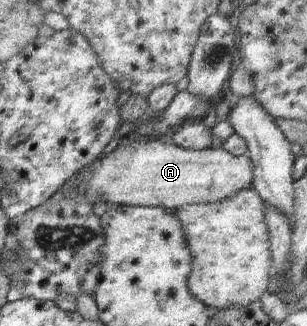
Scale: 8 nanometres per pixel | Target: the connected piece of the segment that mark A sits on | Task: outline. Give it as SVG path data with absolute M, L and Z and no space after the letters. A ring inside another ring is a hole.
M156 139L140 140L118 146L112 152L80 169L76 174L82 175L76 186L77 192L80 192L92 205L95 202L106 202L110 206L163 207L176 211L186 205L227 200L242 190L251 189L254 166L247 154L236 157L223 147L211 146L208 149L193 150L180 147L175 143L166 144Z

